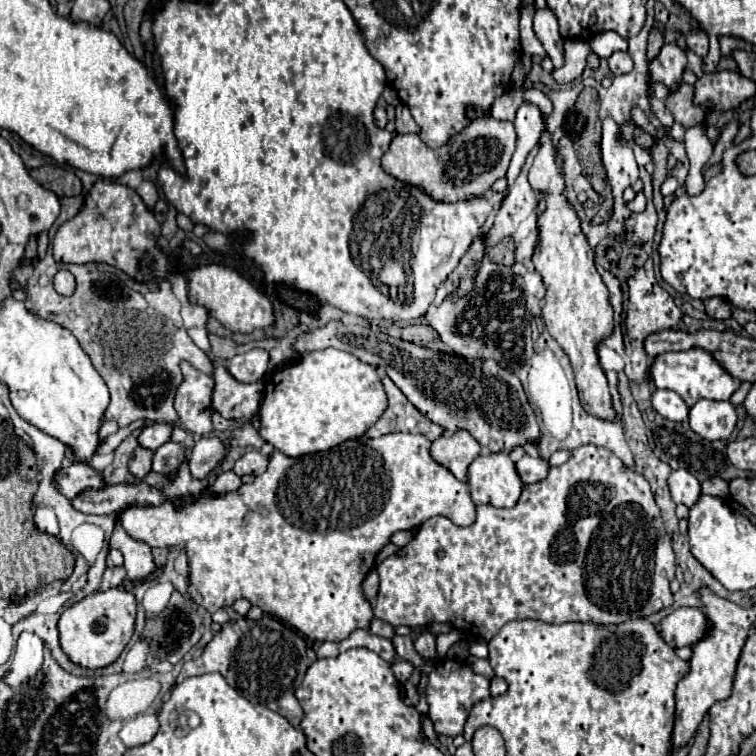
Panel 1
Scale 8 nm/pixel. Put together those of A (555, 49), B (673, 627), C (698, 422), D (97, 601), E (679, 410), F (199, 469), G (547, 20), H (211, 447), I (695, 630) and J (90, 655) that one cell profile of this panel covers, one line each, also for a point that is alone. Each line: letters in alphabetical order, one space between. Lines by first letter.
A G
B I
C
D J
E
F H

